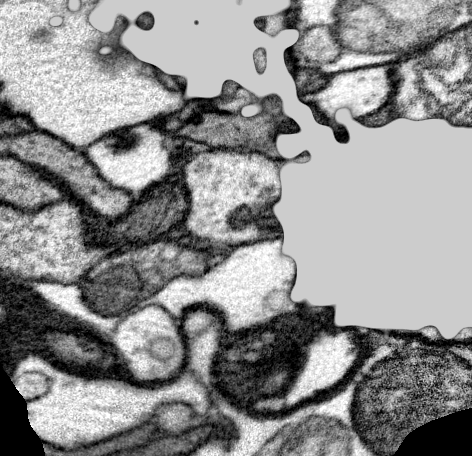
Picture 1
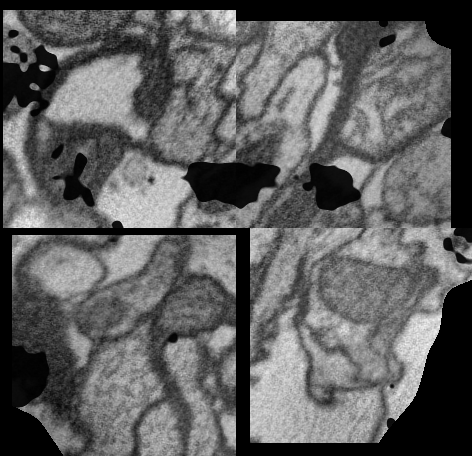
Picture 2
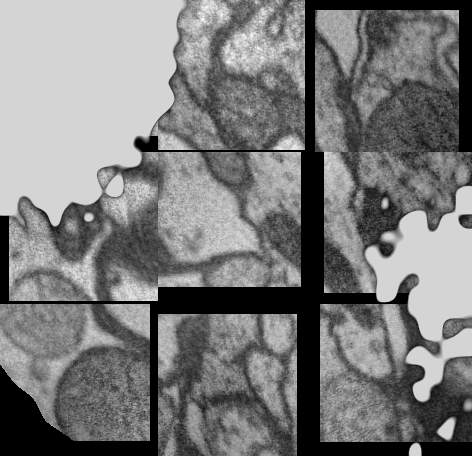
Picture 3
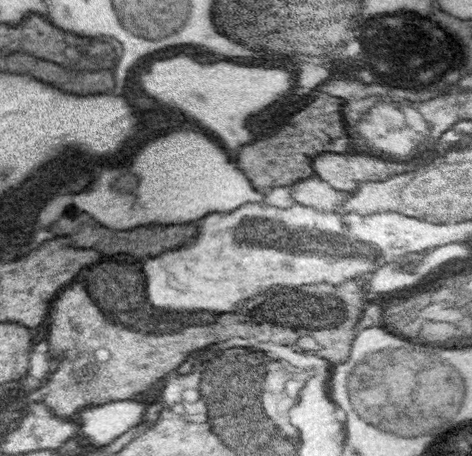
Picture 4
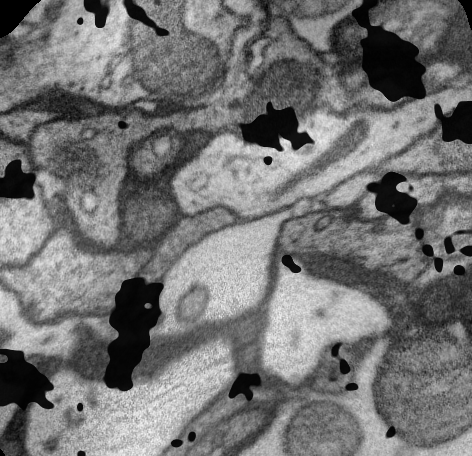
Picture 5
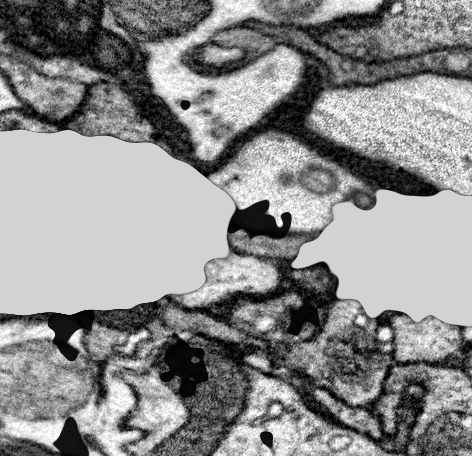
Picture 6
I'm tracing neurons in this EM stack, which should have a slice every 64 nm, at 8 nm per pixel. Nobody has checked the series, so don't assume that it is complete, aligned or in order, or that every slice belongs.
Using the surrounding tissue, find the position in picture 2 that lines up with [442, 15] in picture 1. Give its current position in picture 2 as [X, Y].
[439, 145]

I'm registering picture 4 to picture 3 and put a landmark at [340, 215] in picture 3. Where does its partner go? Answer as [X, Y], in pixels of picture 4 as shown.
[243, 277]

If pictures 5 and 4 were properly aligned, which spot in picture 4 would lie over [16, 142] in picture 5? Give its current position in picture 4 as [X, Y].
[36, 418]

